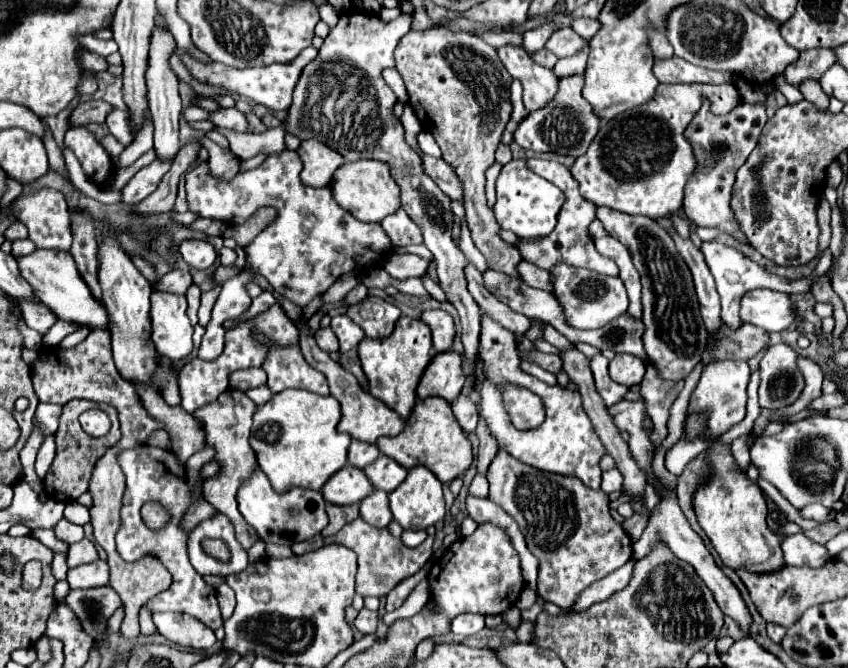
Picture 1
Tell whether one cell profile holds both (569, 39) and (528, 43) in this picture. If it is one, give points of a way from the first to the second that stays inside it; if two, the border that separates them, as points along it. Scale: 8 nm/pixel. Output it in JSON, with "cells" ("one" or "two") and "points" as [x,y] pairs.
{"cells":"two","points":[[544,48],[547,41],[549,41],[553,33],[555,33],[555,31],[558,30],[558,28]]}

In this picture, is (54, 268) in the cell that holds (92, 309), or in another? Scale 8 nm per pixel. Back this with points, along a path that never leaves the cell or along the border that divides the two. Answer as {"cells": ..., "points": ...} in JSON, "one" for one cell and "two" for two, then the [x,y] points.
{"cells":"one","points":[[69,286]]}

